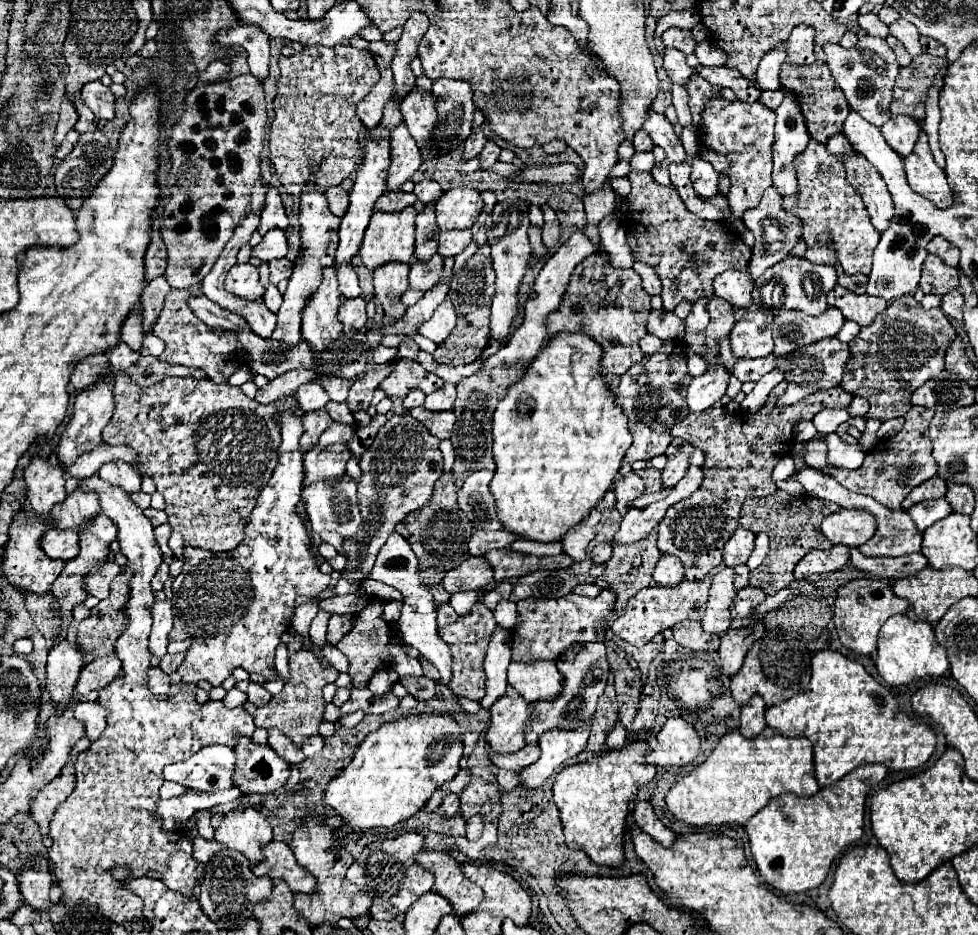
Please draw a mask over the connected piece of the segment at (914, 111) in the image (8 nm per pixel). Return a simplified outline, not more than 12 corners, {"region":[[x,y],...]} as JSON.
{"region":[[920,54],[900,68],[890,112],[924,120],[924,102],[948,60]]}

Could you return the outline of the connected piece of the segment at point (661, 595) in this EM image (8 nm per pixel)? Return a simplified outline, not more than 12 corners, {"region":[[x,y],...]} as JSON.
{"region":[[706,580],[642,588],[612,624],[632,646],[700,620]]}

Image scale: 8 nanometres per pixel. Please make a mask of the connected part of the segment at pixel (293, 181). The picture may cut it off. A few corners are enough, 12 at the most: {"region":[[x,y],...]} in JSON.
{"region":[[368,50],[278,60],[270,162],[286,188],[338,186],[358,164]]}

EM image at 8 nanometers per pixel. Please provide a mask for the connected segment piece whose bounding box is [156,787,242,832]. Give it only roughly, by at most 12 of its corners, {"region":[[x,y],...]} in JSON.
{"region":[[236,787],[217,792],[186,790],[160,800],[162,828],[182,828],[194,812],[236,800]]}

